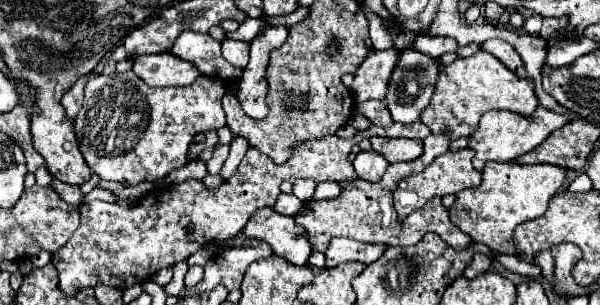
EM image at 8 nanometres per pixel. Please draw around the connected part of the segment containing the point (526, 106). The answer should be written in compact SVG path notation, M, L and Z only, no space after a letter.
M480 49L476 55L456 59L454 63L440 69L432 101L420 115L420 121L426 123L432 133L446 133L448 137L458 139L462 135L472 135L486 111L508 109L514 113L530 115L536 107L538 99L534 97L534 83L510 73L502 61Z

